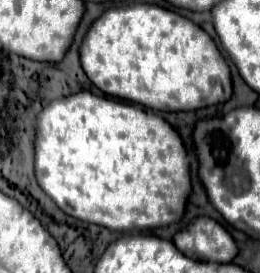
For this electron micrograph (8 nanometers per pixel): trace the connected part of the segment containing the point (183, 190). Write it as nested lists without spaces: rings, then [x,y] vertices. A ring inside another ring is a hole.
[[[91,92],[49,102],[37,118],[35,178],[69,216],[117,232],[177,222],[191,190],[189,162],[179,134],[155,114]]]

